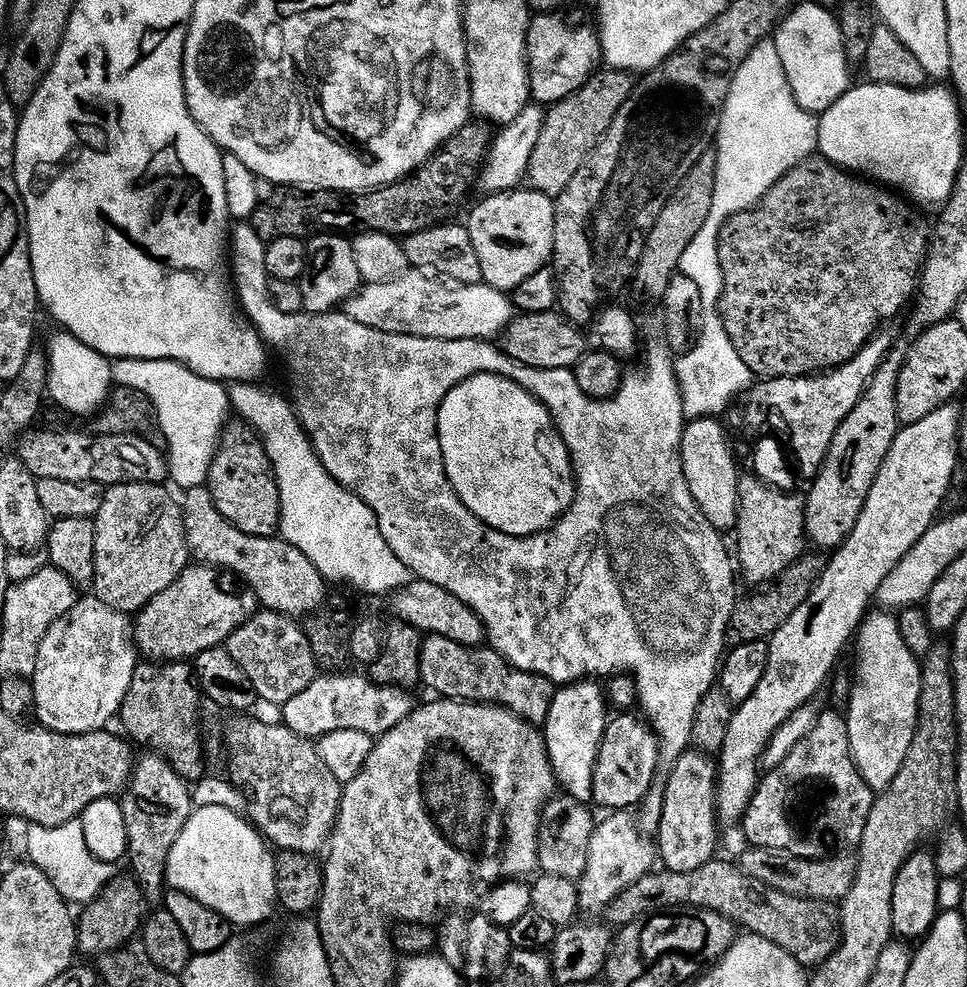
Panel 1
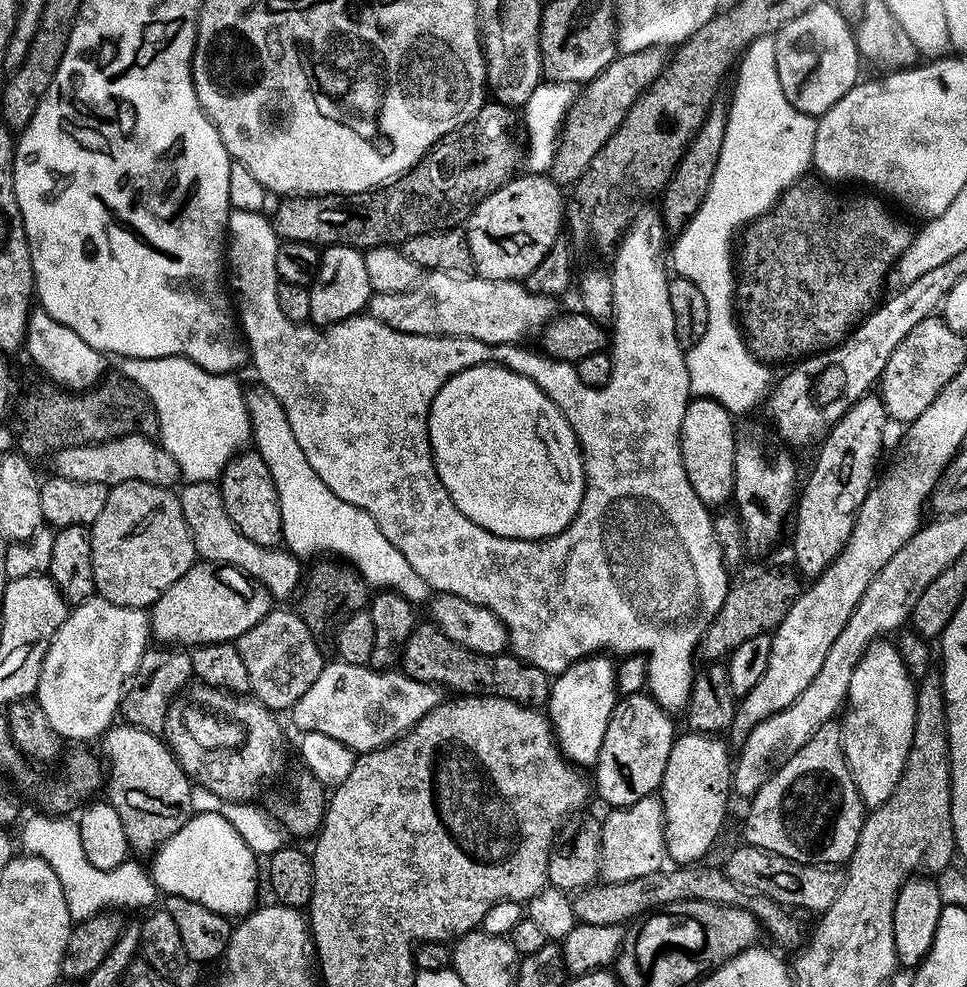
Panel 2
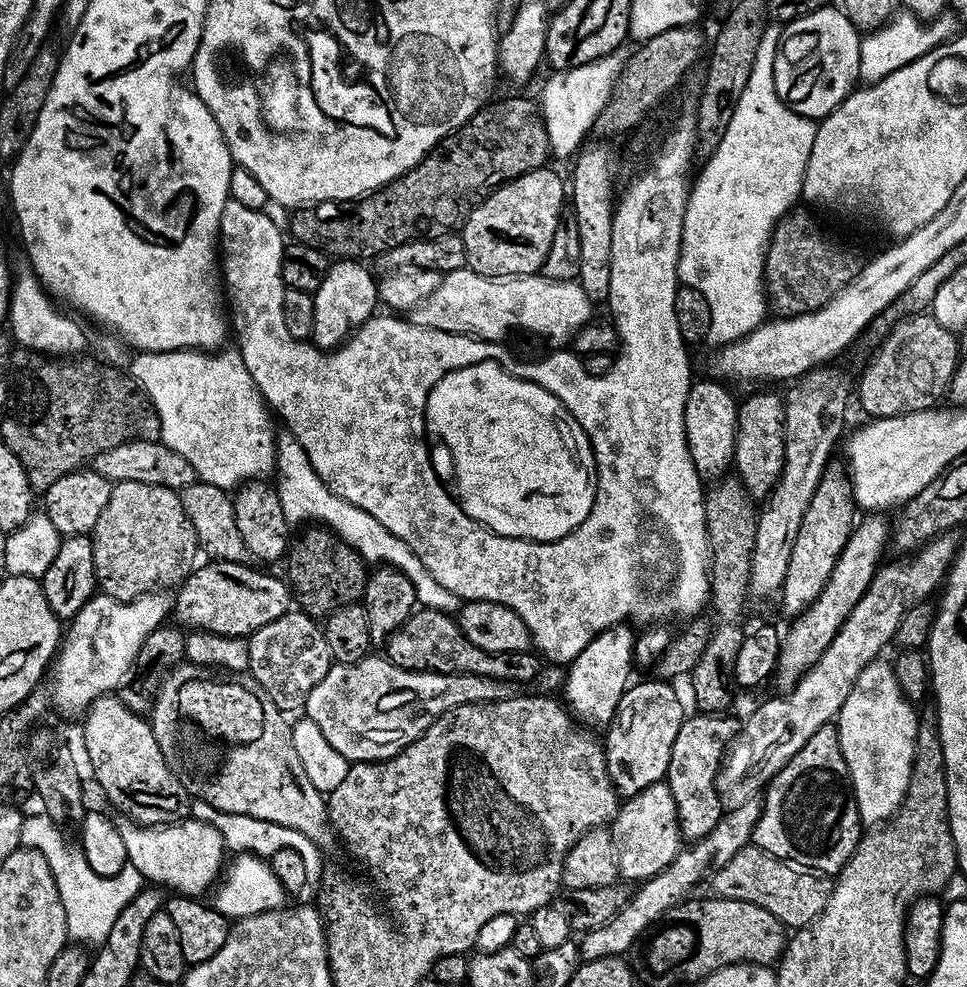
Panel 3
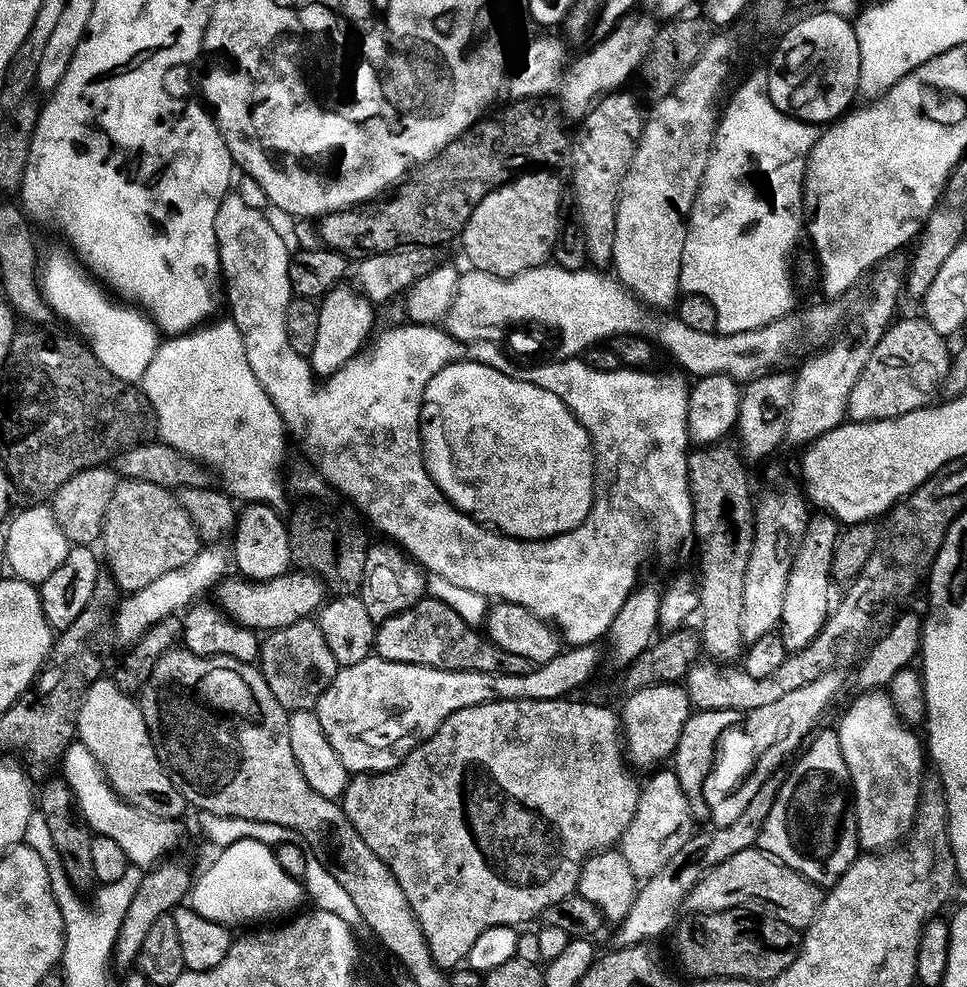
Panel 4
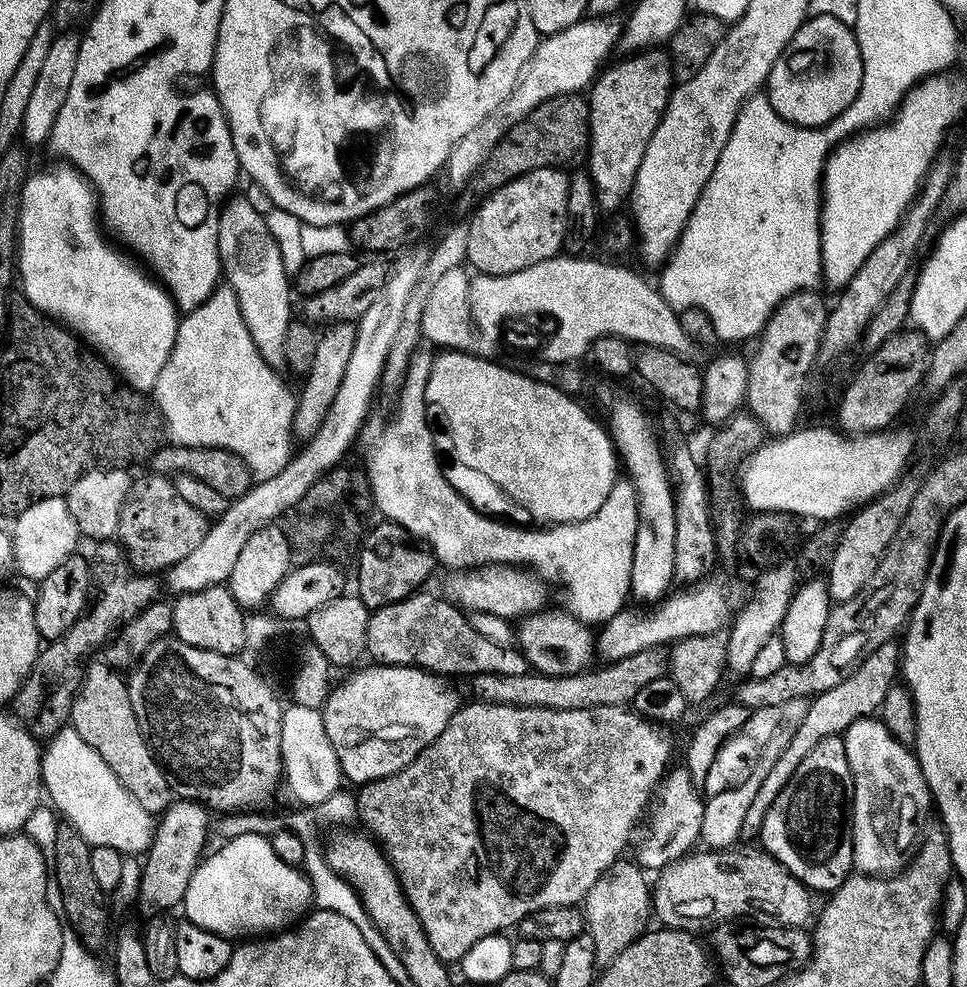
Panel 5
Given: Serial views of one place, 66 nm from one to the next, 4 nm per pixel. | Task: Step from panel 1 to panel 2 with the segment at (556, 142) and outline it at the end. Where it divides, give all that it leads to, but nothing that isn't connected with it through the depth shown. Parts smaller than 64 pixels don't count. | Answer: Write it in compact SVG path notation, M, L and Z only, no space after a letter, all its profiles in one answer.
M647 48L641 52L625 52L617 55L616 59L610 62L610 66L606 66L606 70L602 70L594 79L588 81L583 91L577 95L572 107L568 109L566 130L561 131L556 146L556 157L552 160L550 176L557 184L561 186L575 185L576 181L580 179L580 175L590 166L594 154L598 154L598 150L602 150L602 146L606 146L608 139L622 126L630 106L634 106L637 98L664 73L665 65L666 52L664 48Z

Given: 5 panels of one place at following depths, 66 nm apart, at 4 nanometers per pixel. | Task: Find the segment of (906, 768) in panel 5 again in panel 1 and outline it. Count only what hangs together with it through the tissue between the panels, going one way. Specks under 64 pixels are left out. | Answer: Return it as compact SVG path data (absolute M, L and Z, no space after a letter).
M888 610L879 611L869 611L854 633L860 661L846 701L852 761L873 790L885 788L906 758L910 738L914 738L920 693L920 660L902 640L896 616Z

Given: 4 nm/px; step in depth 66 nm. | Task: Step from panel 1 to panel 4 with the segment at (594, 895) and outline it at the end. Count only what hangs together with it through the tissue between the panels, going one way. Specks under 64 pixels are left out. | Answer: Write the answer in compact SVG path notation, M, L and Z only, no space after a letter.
M653 771L648 781L643 781L638 806L634 810L634 818L630 826L626 826L624 836L620 839L618 850L630 862L630 870L634 870L637 878L647 878L658 874L682 846L694 835L694 817L692 807L678 782L675 772Z

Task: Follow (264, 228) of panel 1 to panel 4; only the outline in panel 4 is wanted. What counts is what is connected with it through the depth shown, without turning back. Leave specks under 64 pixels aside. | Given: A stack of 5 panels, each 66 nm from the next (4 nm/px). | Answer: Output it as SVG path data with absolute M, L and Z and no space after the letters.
M548 98L524 99L513 101L504 114L510 118L510 124L481 118L457 140L451 140L442 149L439 156L419 165L407 178L399 181L383 198L377 198L362 204L353 204L337 212L327 212L319 217L319 243L326 249L340 252L347 258L363 258L376 254L386 254L396 249L412 245L441 246L447 240L455 241L463 232L474 206L482 202L487 192L513 179L513 176L533 166L556 166L563 156L569 153L572 140L568 138L565 117L560 106Z

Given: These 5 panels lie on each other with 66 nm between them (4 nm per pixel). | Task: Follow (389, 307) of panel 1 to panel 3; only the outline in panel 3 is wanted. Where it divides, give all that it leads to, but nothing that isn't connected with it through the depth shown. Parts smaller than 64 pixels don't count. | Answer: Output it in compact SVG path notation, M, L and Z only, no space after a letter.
M462 267L443 273L443 280L428 299L410 312L412 323L434 330L463 332L480 340L503 341L511 332L537 332L540 336L553 336L557 345L569 343L581 327L593 317L593 301L576 280L551 280L543 274L531 276L483 276L470 267Z

